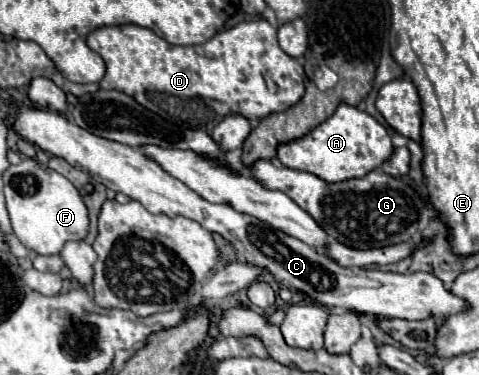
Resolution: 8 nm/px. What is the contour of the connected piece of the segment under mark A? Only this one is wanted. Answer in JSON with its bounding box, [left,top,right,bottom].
[277,103,393,183]

